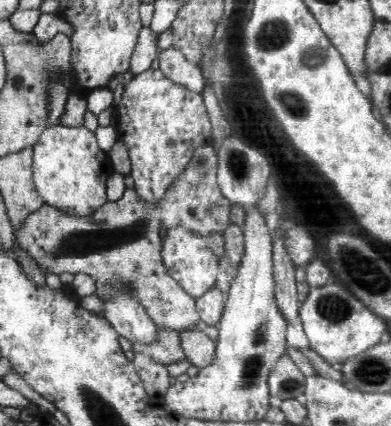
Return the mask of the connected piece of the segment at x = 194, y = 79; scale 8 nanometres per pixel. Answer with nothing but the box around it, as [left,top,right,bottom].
[158,46,205,93]

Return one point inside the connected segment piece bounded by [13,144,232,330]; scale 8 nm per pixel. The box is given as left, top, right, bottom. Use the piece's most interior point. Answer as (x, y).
(121, 242)

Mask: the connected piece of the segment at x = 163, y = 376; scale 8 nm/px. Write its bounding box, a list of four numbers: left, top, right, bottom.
[132,353,171,395]

